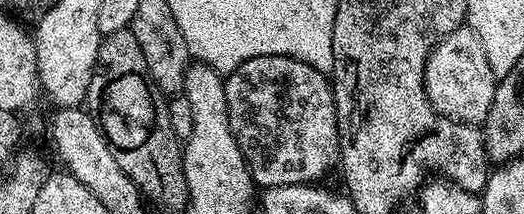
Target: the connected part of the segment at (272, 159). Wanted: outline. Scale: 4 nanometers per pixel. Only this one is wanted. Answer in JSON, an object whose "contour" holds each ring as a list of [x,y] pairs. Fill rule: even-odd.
{"contour":[[[256,56],[225,75],[226,103],[232,136],[259,187],[314,184],[339,165],[342,143],[338,136],[338,113],[331,79],[315,66],[288,56]]]}

